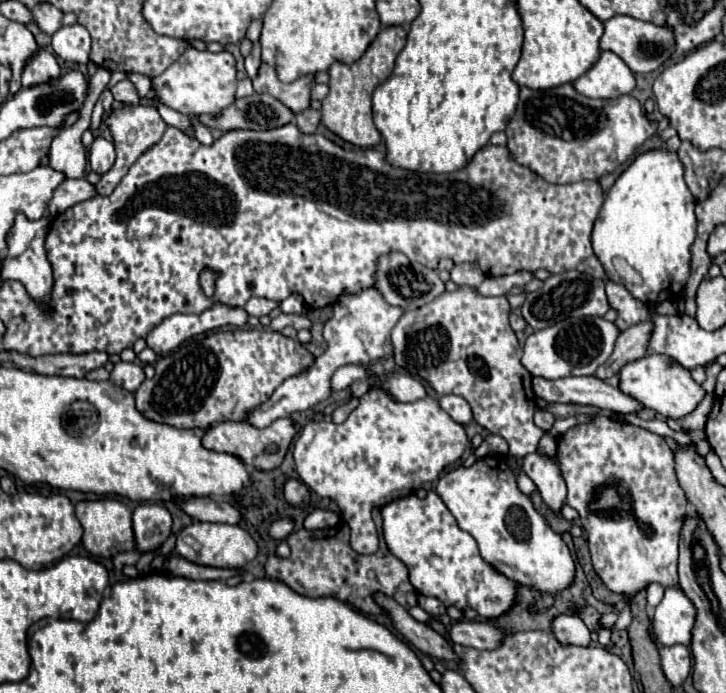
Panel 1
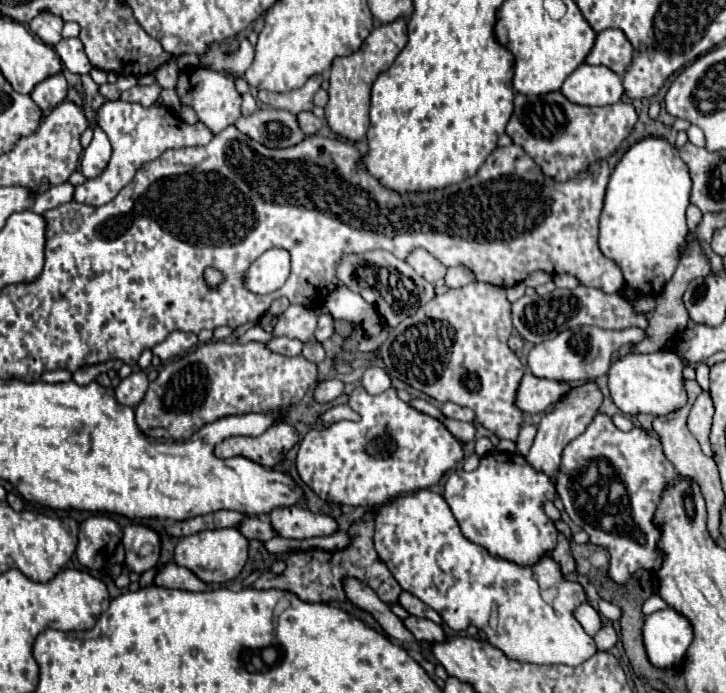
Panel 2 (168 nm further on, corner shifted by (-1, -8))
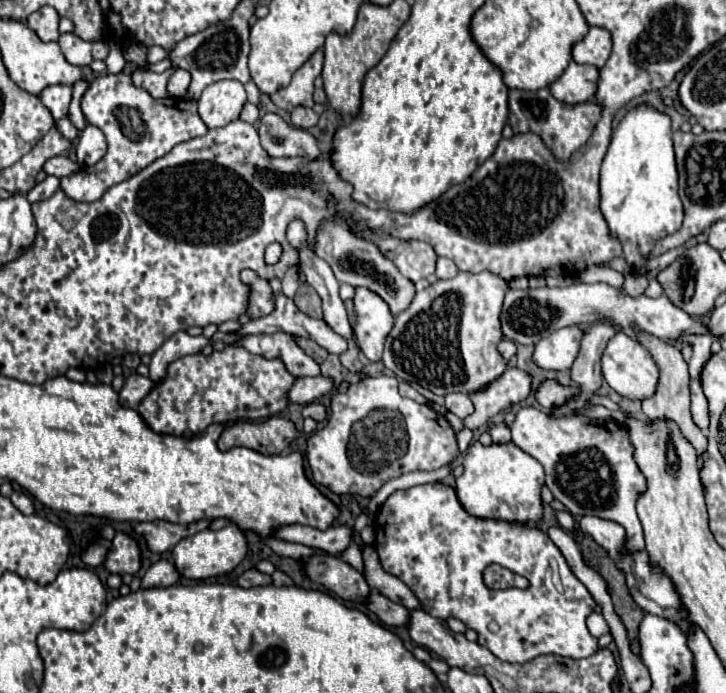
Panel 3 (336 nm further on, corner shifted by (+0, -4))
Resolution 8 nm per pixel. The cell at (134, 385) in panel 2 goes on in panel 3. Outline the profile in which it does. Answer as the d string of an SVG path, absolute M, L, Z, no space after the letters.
M131 373L127 379L125 379L125 385L123 389L119 391L119 401L131 409L137 409L139 403L151 393L151 387L153 387L153 381L149 377L143 377L143 375L137 375L137 373Z

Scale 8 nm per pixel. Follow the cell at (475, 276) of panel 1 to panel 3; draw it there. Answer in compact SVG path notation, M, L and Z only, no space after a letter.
M439 257L437 259L437 269L435 269L435 275L439 277L439 279L451 279L451 277L455 277L457 275L457 267L455 267L455 263L451 263L451 259L447 259L447 257Z

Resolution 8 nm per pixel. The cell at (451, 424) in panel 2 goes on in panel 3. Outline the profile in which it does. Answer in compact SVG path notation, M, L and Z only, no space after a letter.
M517 367L507 369L503 375L499 375L499 379L495 379L495 383L491 383L491 387L483 387L483 391L475 391L475 395L471 395L471 401L475 405L475 413L465 419L465 427L473 429L473 431L483 429L485 425L489 425L489 421L495 417L495 413L501 413L501 411L509 409L511 405L523 401L529 393L531 393L531 377Z

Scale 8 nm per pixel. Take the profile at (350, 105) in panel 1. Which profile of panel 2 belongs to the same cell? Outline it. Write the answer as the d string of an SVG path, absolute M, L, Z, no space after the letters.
M396 19L388 25L376 25L376 29L370 33L370 37L362 43L362 47L346 57L336 57L332 61L330 69L330 89L328 89L328 105L326 105L326 121L330 129L350 141L364 139L368 131L368 107L370 107L370 91L376 77L394 63L396 55L406 47L408 43L408 31L406 21Z

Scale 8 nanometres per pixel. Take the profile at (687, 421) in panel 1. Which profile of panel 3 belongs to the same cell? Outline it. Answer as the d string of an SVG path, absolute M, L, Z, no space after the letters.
M691 379L691 415L693 415L695 425L703 433L707 433L707 429L709 429L709 411L707 411L707 399L703 395L699 379Z

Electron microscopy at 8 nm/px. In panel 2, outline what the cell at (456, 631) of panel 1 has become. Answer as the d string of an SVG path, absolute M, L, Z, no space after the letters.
M414 615L404 619L404 625L414 633L418 641L426 641L426 643L444 643L444 635L448 635L442 625L436 625L430 619L420 619Z

